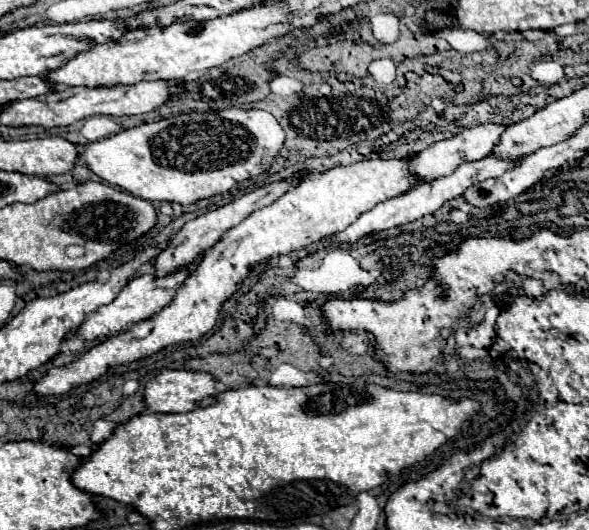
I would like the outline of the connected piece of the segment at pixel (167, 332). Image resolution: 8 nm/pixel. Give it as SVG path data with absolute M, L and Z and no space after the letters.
M363 159L303 179L275 203L253 211L243 223L227 231L227 235L203 255L197 273L187 277L165 309L95 345L79 361L67 367L49 369L47 377L35 383L33 391L37 395L63 395L75 385L99 379L109 367L137 361L167 345L199 339L213 329L221 303L235 293L253 265L331 237L337 231L347 229L363 211L371 211L371 207L383 203L383 199L407 193L415 185L415 179L407 175L407 163L409 159Z

